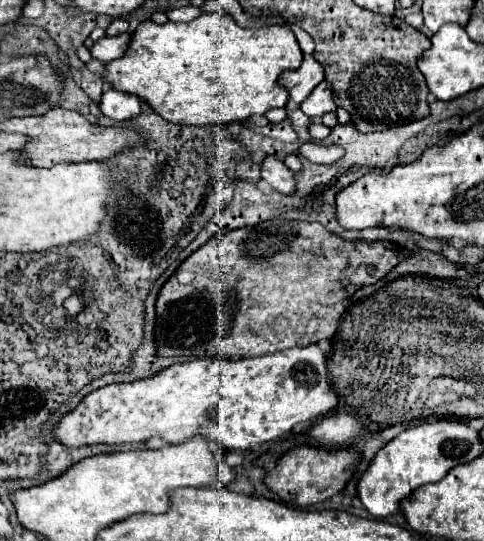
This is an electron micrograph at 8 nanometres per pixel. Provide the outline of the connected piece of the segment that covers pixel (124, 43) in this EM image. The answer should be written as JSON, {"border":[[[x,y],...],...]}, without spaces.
{"border":[[[126,32],[126,34],[114,36],[114,38],[110,38],[110,36],[100,38],[100,40],[94,44],[94,48],[90,50],[92,58],[96,58],[96,60],[100,60],[100,62],[104,62],[104,64],[122,58],[124,52],[126,52],[126,48],[128,48],[128,44],[130,44],[130,36],[132,36],[132,34]]]}

